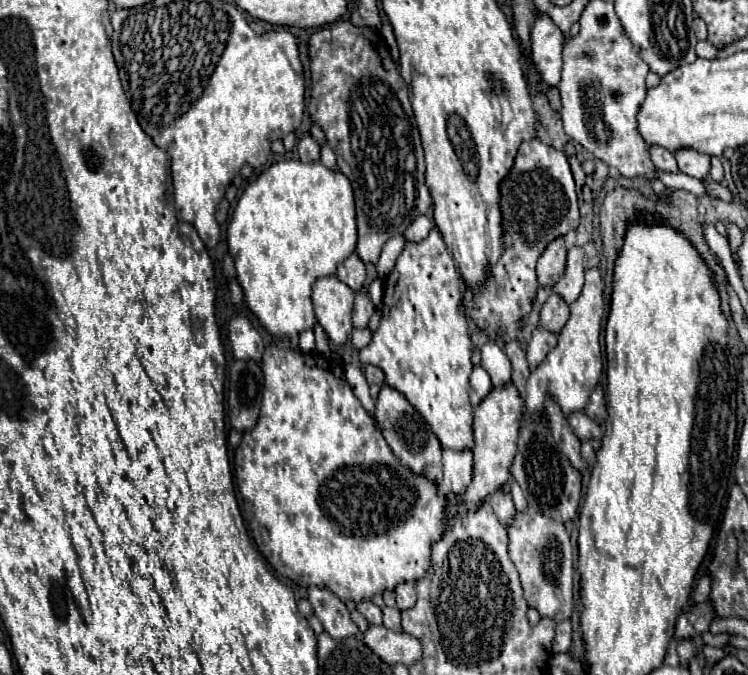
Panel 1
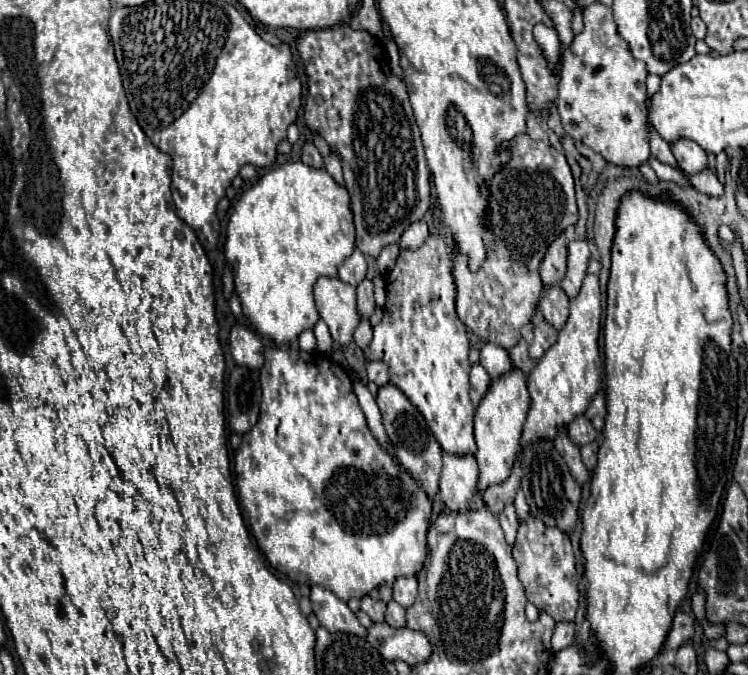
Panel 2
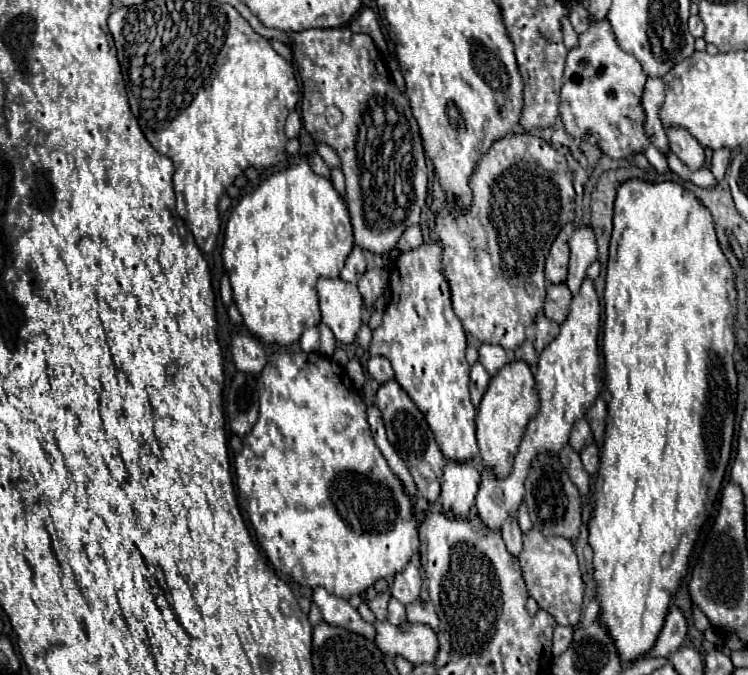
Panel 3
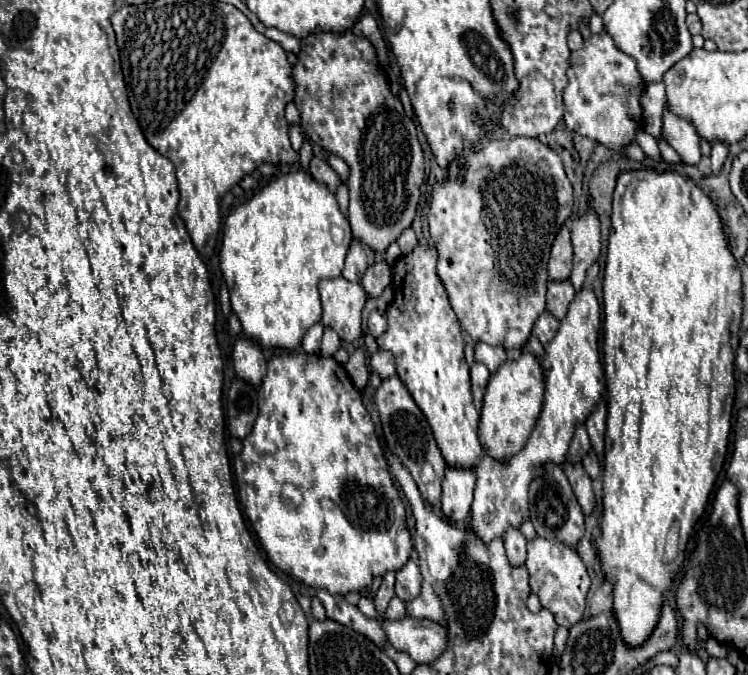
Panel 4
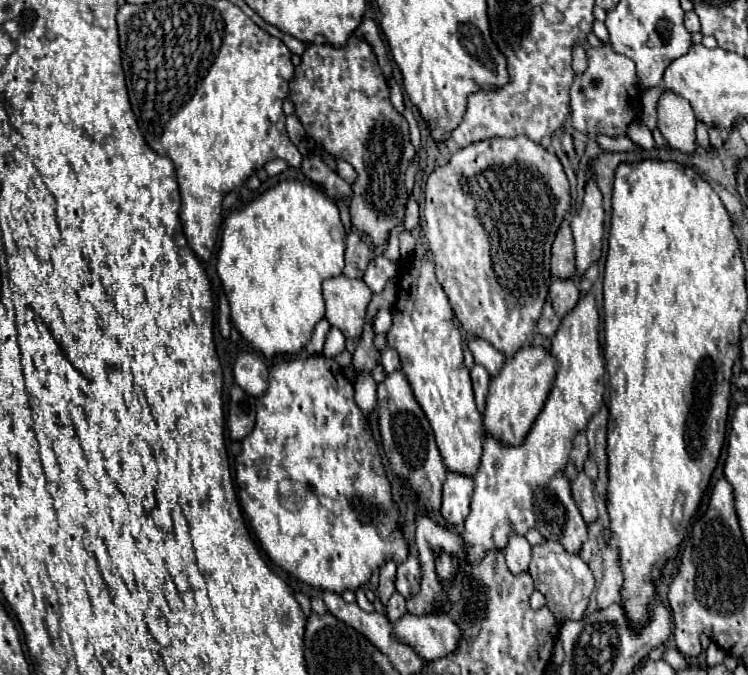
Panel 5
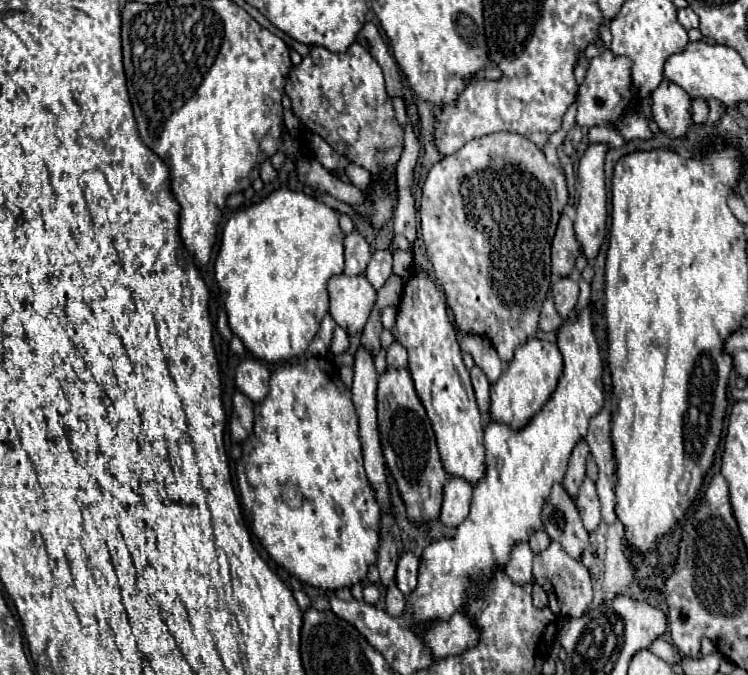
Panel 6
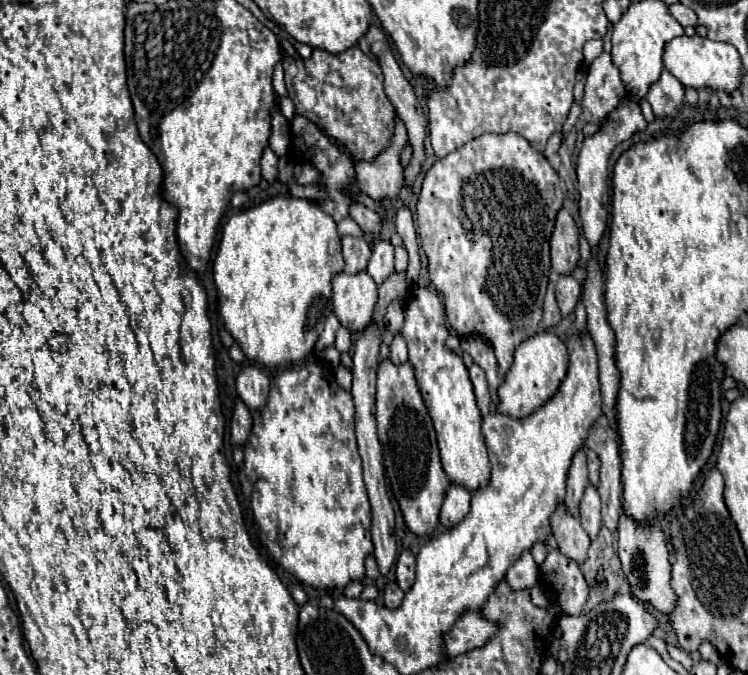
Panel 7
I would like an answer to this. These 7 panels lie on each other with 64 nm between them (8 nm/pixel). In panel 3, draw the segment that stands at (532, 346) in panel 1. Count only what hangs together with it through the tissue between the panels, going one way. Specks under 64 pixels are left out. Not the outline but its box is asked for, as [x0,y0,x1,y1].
[534,314,560,352]

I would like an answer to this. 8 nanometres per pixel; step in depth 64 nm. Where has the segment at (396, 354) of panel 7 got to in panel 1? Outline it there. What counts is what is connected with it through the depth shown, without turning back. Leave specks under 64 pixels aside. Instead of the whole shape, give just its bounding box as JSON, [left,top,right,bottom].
[364,364,384,386]

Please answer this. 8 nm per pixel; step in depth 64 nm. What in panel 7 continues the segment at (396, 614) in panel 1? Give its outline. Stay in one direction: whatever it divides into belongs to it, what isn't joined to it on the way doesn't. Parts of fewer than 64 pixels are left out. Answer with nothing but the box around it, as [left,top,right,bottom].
[384,580,404,608]

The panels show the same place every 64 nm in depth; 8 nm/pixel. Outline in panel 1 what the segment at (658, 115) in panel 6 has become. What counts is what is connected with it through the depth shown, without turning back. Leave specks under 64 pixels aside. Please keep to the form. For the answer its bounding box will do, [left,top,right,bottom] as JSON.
[676,148,710,178]

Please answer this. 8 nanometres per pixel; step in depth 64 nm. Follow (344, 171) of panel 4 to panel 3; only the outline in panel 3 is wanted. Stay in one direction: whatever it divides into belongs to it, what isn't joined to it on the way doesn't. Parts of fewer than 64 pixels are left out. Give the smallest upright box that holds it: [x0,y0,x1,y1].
[318,144,340,168]

